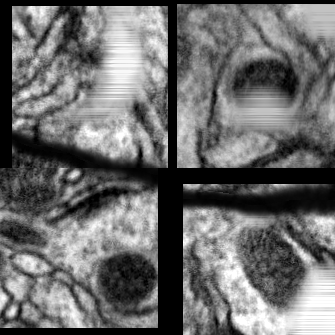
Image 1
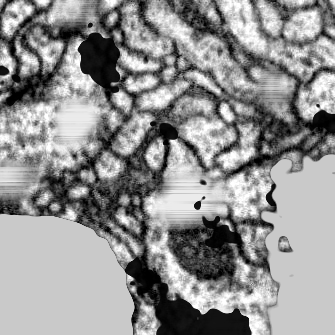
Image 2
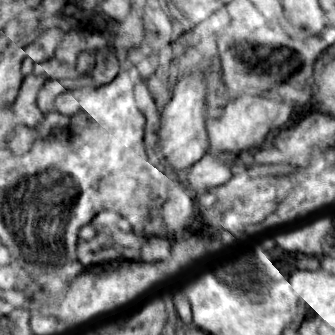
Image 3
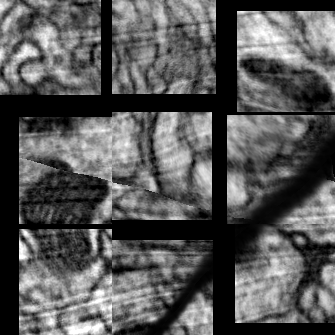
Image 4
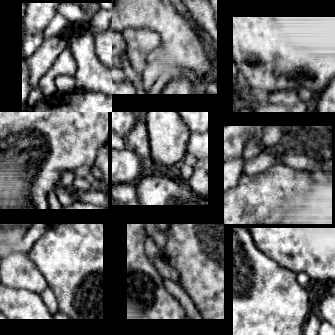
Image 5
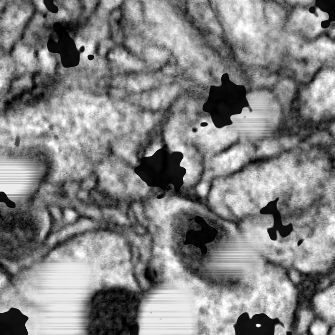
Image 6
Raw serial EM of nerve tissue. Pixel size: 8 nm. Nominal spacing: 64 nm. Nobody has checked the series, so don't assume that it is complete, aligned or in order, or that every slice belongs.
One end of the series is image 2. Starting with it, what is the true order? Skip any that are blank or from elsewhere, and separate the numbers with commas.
2, 6, 5, 4, 3, 1

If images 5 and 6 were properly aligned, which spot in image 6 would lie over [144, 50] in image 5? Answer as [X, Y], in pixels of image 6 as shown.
[151, 68]

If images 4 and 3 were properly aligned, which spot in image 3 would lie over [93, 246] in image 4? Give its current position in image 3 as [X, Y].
[71, 251]

